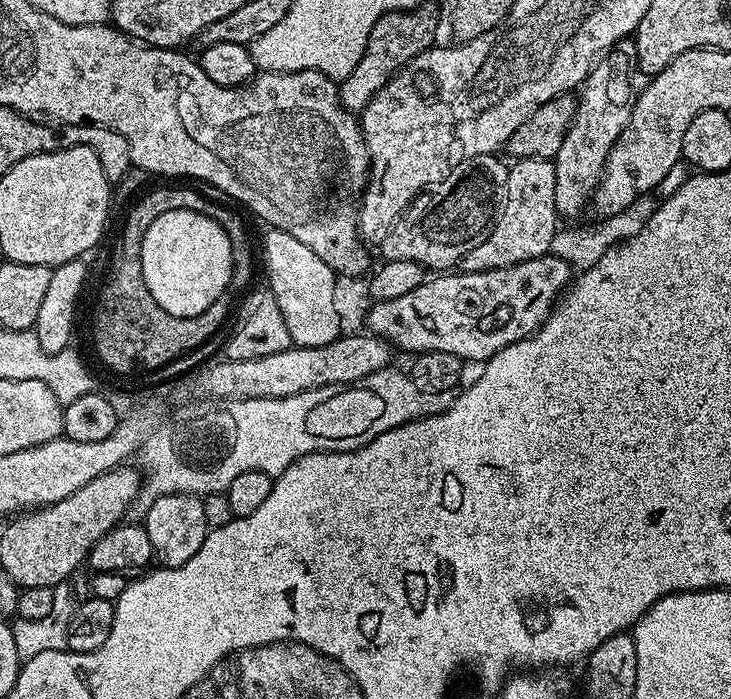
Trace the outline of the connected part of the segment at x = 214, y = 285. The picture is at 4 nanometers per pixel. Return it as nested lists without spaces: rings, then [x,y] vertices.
[[[179,208],[162,214],[150,222],[150,230],[142,238],[142,278],[158,306],[164,312],[175,316],[197,316],[206,310],[218,297],[228,292],[228,283],[232,280],[232,239],[214,222],[212,216],[196,212],[193,208]]]

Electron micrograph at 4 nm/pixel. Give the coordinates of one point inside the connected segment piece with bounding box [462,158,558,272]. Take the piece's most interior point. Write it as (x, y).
(525, 226)

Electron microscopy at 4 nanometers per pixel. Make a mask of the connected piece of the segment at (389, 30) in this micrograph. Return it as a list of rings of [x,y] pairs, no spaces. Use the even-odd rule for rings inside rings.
[[[420,2],[415,8],[408,11],[387,12],[385,16],[378,18],[378,22],[374,22],[374,26],[370,30],[366,50],[362,54],[362,58],[358,58],[358,66],[354,66],[354,70],[350,70],[350,74],[345,80],[339,81],[342,106],[353,114],[363,113],[365,106],[374,98],[374,94],[378,94],[378,90],[382,90],[382,86],[386,86],[386,82],[390,82],[392,76],[406,67],[415,56],[422,54],[427,48],[433,47],[437,43],[436,27],[439,24],[440,16],[436,13],[435,6],[425,4],[425,2]]]

